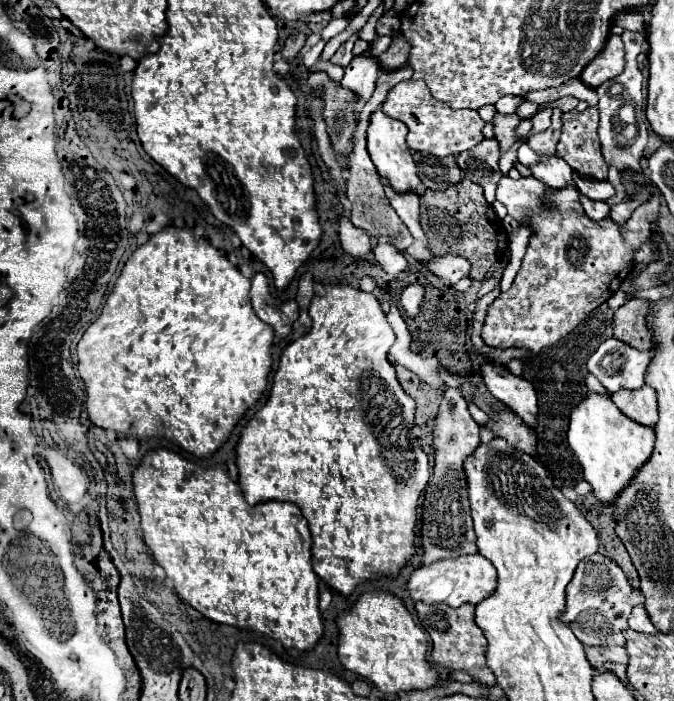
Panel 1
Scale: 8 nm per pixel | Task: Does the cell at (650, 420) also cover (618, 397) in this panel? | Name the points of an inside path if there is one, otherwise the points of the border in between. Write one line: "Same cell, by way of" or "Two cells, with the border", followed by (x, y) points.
Same cell, by way of (633, 413)

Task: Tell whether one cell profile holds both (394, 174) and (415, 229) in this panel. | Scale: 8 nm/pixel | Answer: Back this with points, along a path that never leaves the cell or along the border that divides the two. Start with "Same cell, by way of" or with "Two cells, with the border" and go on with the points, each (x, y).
Two cells, with the border (380, 179), (385, 179), (389, 183), (389, 186), (391, 186), (391, 188), (395, 192), (398, 192), (399, 194), (414, 192), (420, 195)

